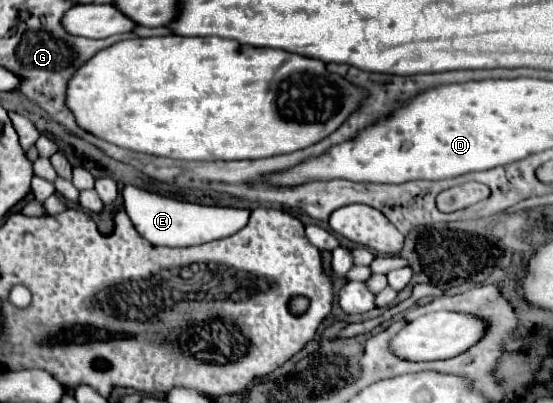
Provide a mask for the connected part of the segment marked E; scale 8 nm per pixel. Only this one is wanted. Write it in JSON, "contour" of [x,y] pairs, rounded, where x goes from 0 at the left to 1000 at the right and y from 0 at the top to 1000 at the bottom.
{"contour":[[[230,459],[222,469],[222,509],[248,578],[255,578],[255,588],[262,588],[269,603],[298,608],[298,613],[349,613],[389,593],[403,593],[439,568],[450,543],[447,519],[371,514],[353,504],[331,504],[331,499],[316,499],[306,489],[259,474],[241,459]]]}

